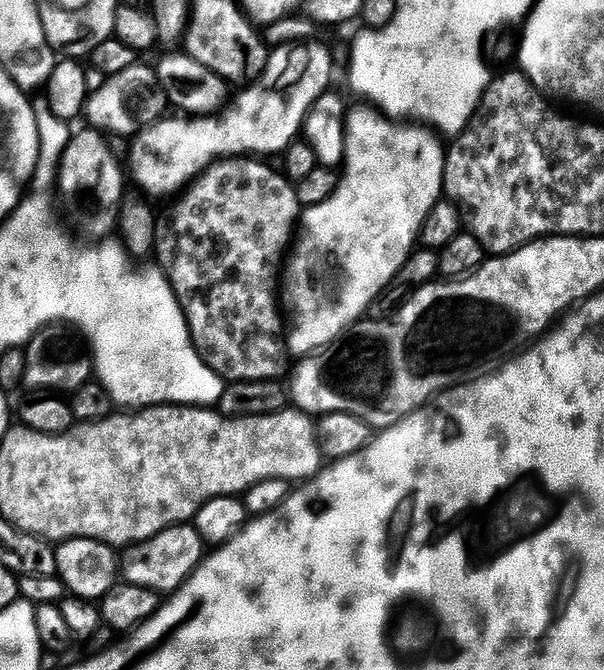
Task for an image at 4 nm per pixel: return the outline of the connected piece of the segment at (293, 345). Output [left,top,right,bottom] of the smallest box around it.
[282,107,446,358]

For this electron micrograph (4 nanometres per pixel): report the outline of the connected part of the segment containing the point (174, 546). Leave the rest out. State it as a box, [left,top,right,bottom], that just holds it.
[122,523,206,594]

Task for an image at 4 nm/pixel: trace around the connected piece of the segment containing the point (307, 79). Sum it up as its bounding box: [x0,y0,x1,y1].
[126,42,333,198]

